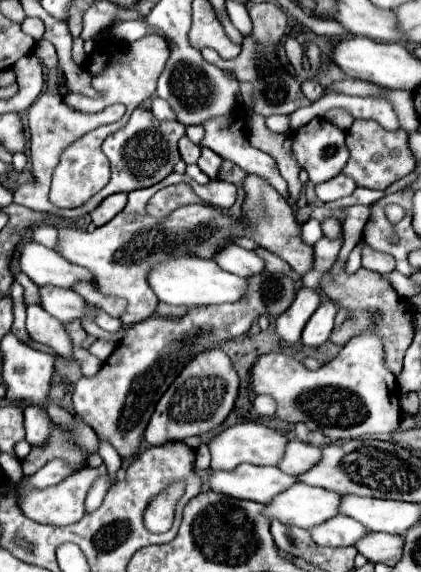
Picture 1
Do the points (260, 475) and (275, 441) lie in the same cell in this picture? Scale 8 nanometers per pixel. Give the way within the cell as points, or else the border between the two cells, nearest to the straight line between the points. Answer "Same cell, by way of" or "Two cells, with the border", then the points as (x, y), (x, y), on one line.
Two cells, with the border (211, 467), (213, 469), (218, 470), (231, 470), (243, 463), (255, 464), (260, 466), (277, 466)

